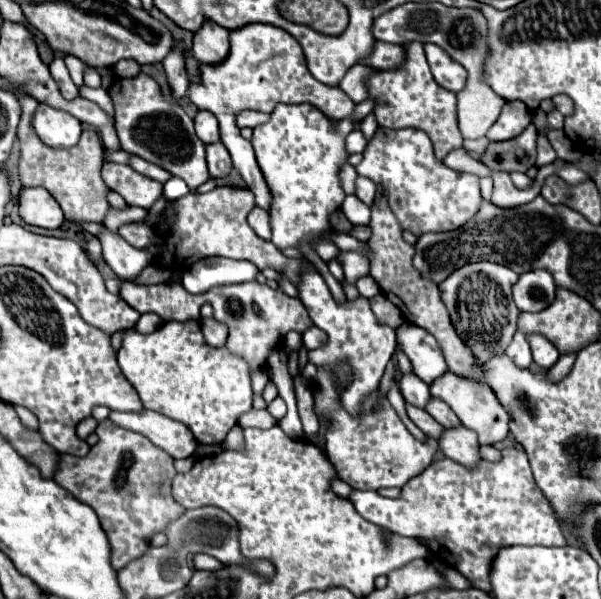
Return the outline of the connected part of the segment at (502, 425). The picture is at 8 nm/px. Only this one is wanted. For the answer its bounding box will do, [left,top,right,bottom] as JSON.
[430,369,510,445]

